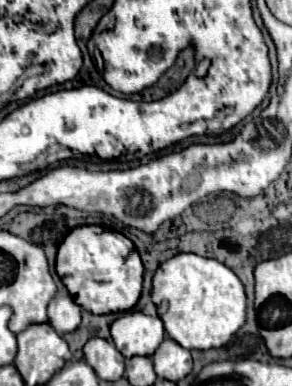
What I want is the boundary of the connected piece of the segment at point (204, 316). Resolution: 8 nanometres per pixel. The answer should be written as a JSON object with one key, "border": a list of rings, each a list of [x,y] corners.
{"border":[[[178,253],[158,267],[152,279],[152,303],[160,309],[166,335],[184,349],[222,347],[246,319],[244,285],[234,271],[194,253]]]}

